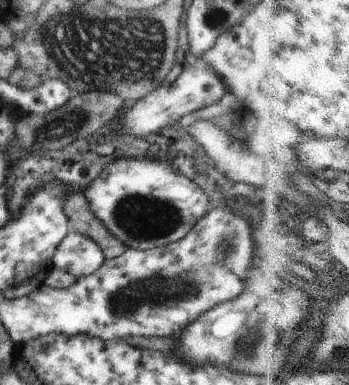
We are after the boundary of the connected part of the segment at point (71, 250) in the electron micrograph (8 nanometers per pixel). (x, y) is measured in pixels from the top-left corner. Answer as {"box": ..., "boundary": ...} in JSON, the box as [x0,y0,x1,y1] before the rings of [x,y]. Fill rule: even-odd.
{"box":[53,230,105,280],"boundary":[[[71,230],[56,249],[53,266],[77,280],[96,272],[105,259],[102,249],[92,239]]]}

